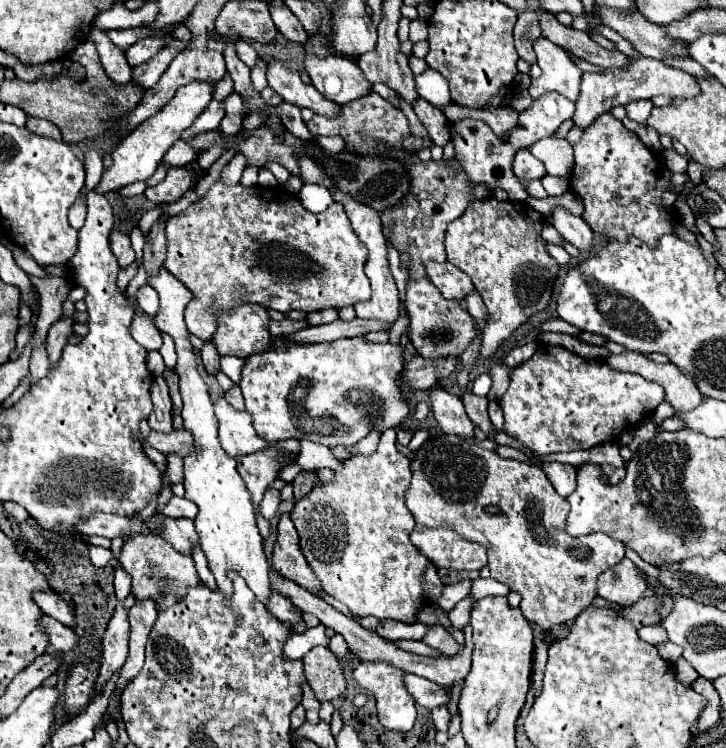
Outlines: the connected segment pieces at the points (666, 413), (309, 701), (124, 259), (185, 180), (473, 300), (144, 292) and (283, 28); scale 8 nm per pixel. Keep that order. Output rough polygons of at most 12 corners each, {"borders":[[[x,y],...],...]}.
{"borders":[[[661,402],[653,418],[659,424],[663,418],[671,418],[675,408],[667,402]],[[303,684],[303,702],[307,720],[319,720],[319,700],[313,690]],[[111,232],[111,252],[121,268],[135,262],[127,234]],[[185,168],[167,178],[143,194],[153,206],[177,202],[191,188]],[[477,290],[465,296],[475,320],[487,320],[485,304]],[[151,286],[137,292],[139,306],[155,316],[159,312],[159,296]],[[271,2],[277,30],[293,42],[309,40],[301,22],[281,2]]]}

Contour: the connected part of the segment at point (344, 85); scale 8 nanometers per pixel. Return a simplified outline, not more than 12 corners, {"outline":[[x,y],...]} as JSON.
{"outline":[[305,54],[311,84],[343,104],[369,94],[369,82],[343,56]]}

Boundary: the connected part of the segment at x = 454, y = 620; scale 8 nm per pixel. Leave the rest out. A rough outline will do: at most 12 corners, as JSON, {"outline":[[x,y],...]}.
{"outline":[[469,595],[448,612],[456,629],[470,623],[473,599]]}

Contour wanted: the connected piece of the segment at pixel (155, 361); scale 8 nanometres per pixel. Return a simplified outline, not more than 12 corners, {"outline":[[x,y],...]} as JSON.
{"outline":[[149,352],[147,368],[155,376],[165,372],[159,352]]}

